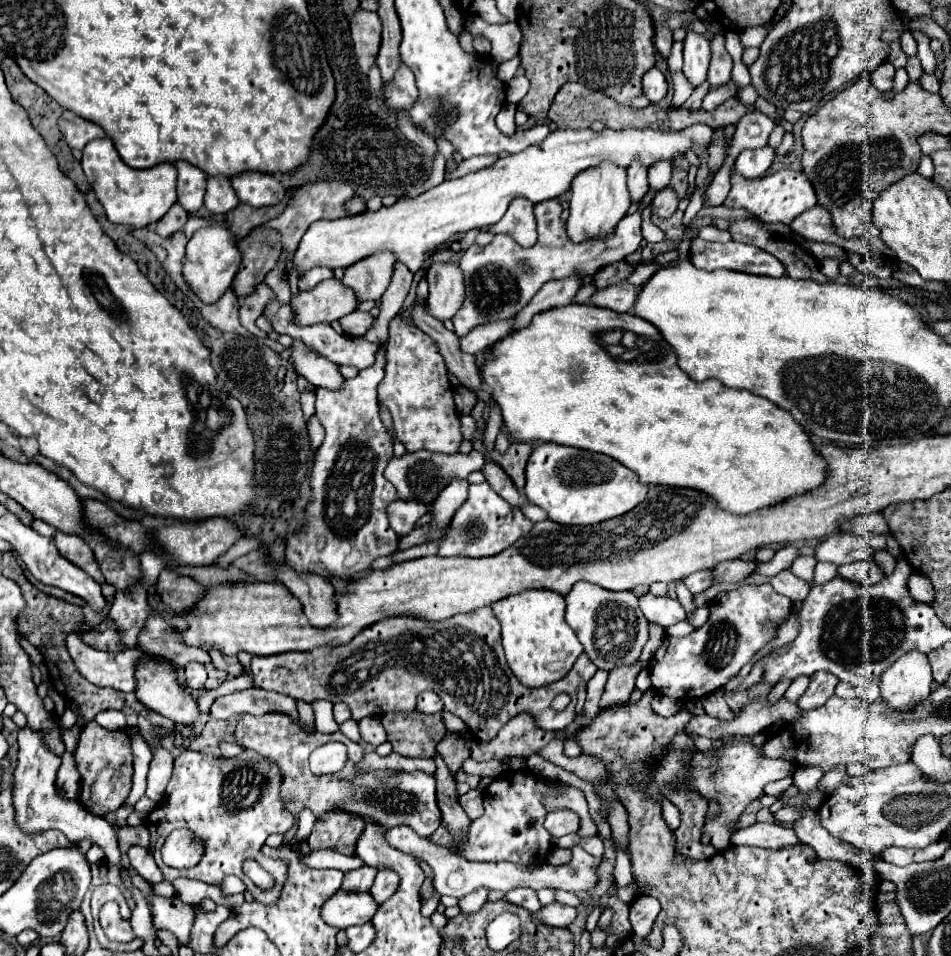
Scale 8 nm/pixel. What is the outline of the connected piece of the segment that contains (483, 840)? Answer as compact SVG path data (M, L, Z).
M528 771L502 773L484 793L486 813L480 819L472 821L472 829L466 843L456 845L452 837L448 837L444 827L440 827L430 839L448 845L452 851L460 853L462 857L468 857L470 861L512 861L520 865L540 865L552 851L550 833L542 827L542 819L546 819L542 795L546 791L548 783Z

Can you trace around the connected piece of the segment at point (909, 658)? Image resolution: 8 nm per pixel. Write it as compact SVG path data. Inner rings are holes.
M906 653L880 679L884 703L898 713L908 713L924 703L932 691L932 671L928 657L922 653Z

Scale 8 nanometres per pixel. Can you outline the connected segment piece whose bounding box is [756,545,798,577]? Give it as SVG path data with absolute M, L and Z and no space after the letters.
M782 547L782 549L778 549L776 553L774 553L774 557L772 557L772 561L768 561L768 563L758 563L758 569L756 569L756 573L760 573L760 575L766 575L766 577L772 577L772 575L776 575L776 573L780 573L784 567L788 567L794 559L796 559L796 555L798 555L798 551L794 549L794 547Z

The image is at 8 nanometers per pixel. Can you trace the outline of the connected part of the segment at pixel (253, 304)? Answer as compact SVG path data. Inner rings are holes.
M258 287L256 293L250 295L250 297L246 297L244 303L240 305L240 321L242 321L242 325L244 325L252 335L256 335L256 337L266 337L266 333L256 327L256 319L264 313L266 305L268 305L270 301L274 301L274 299L276 299L276 293L274 293L270 287Z

